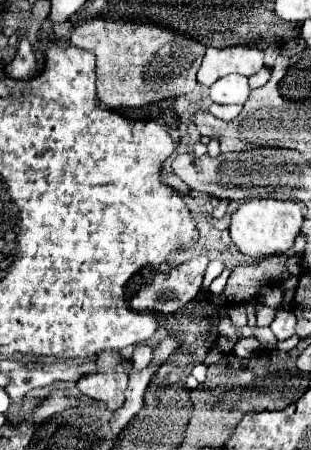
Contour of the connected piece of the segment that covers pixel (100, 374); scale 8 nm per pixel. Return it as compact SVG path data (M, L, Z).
M103 350L97 354L97 368L79 378L77 388L83 396L101 400L109 410L123 406L123 392L127 388L127 374L131 364L117 350Z

